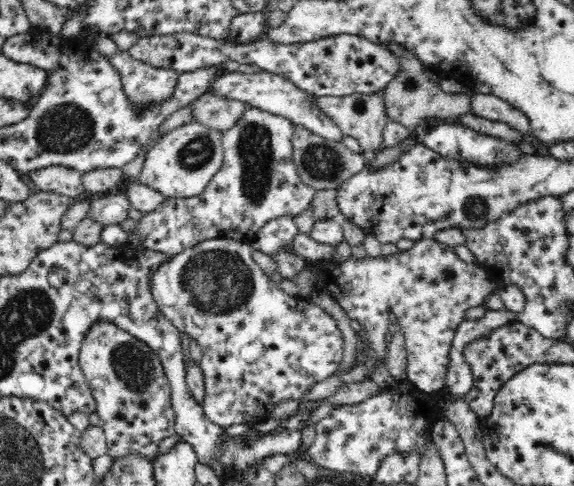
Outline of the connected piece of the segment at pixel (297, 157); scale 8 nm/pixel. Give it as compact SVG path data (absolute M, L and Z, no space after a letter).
M298 125L295 126L291 141L293 161L299 180L315 191L340 188L351 176L358 174L366 164L367 157L364 154L354 152L341 142L318 136Z

